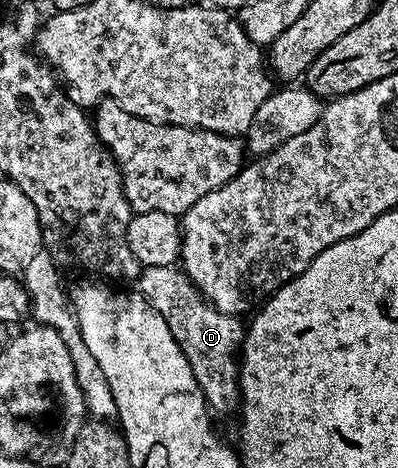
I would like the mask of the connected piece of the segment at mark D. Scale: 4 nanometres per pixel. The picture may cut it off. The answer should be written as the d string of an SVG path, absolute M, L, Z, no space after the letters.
M176 265L144 267L135 285L151 308L167 320L167 328L171 328L175 344L179 344L183 356L187 356L187 364L191 364L191 372L195 372L195 380L210 411L229 414L233 410L234 413L239 402L239 351L246 332L242 319L236 314L219 312Z

